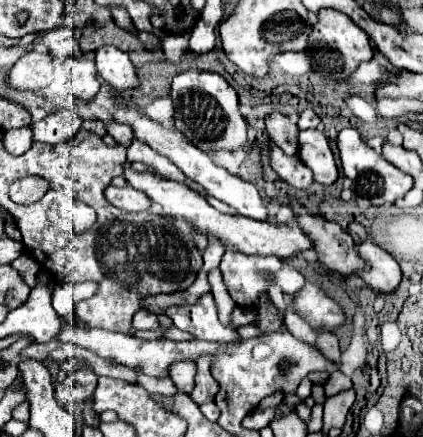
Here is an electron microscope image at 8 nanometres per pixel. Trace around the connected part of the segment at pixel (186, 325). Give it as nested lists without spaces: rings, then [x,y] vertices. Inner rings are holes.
[[[206,294],[200,298],[198,304],[184,304],[184,306],[172,306],[166,310],[166,314],[174,320],[174,326],[180,330],[189,332],[198,340],[208,342],[232,342],[239,340],[236,332],[222,326],[222,322],[216,316],[216,304],[212,300],[212,294]]]

